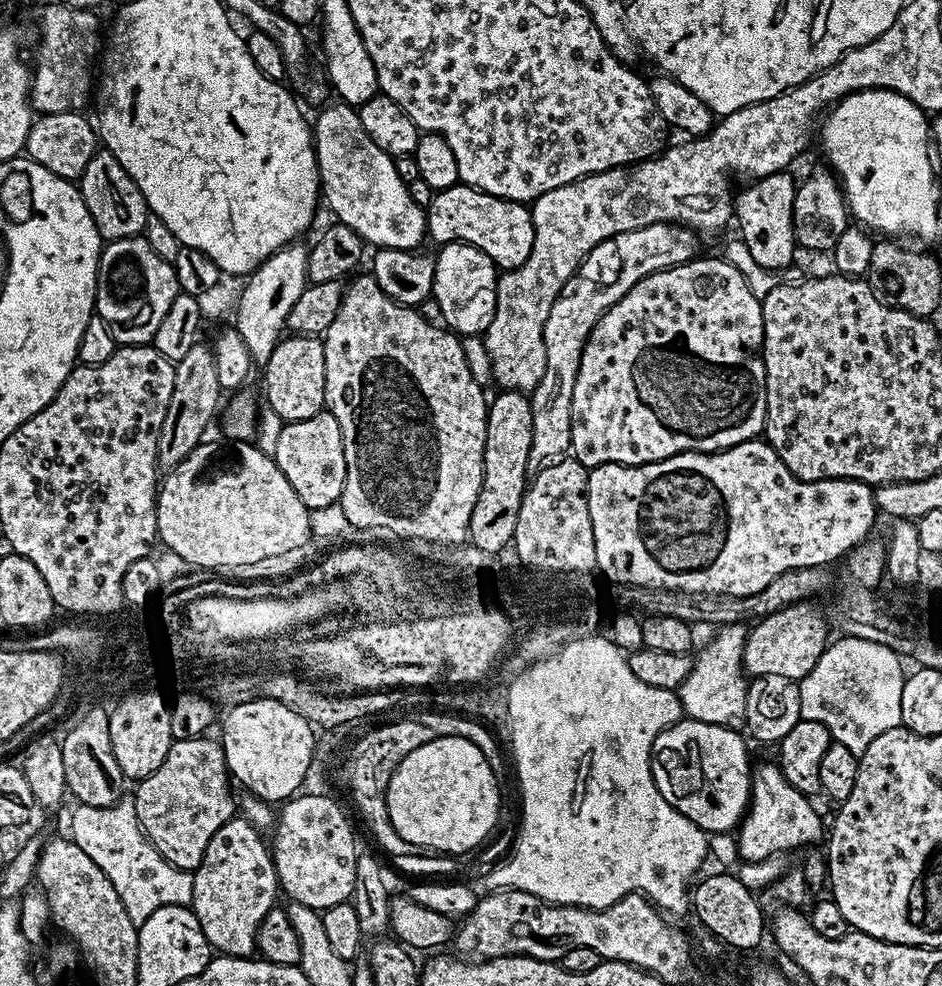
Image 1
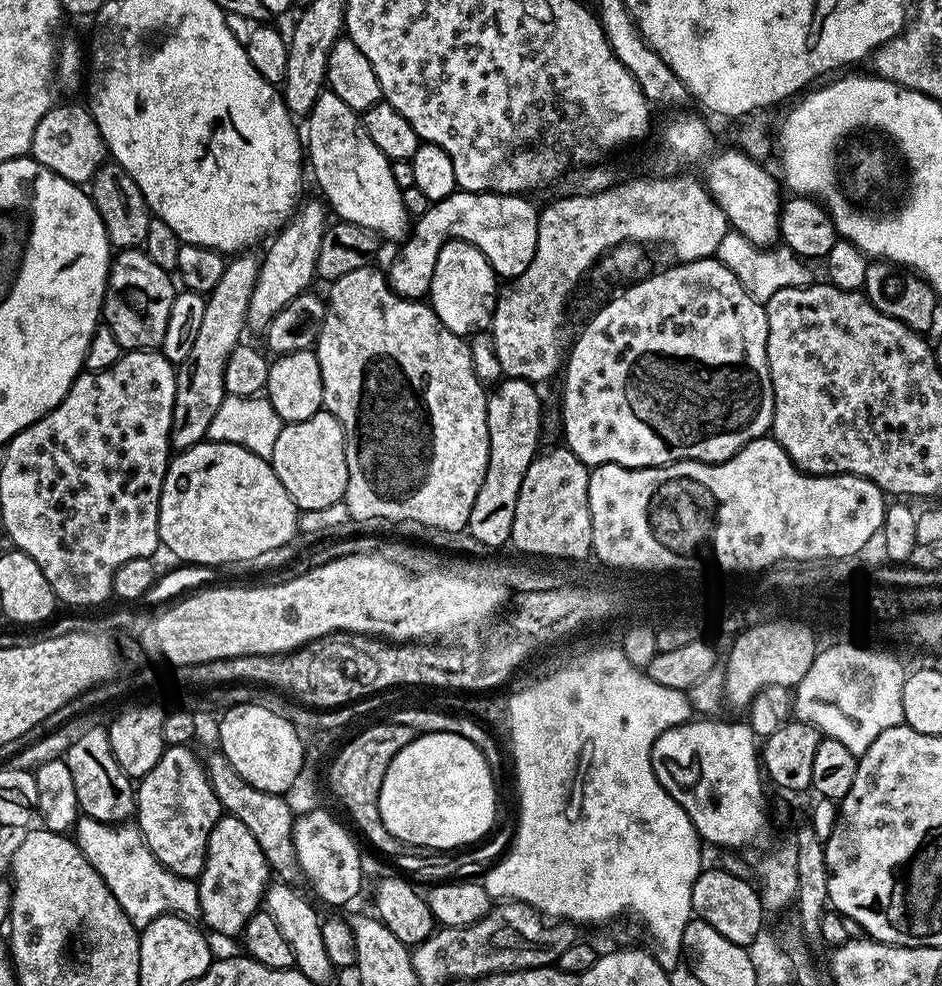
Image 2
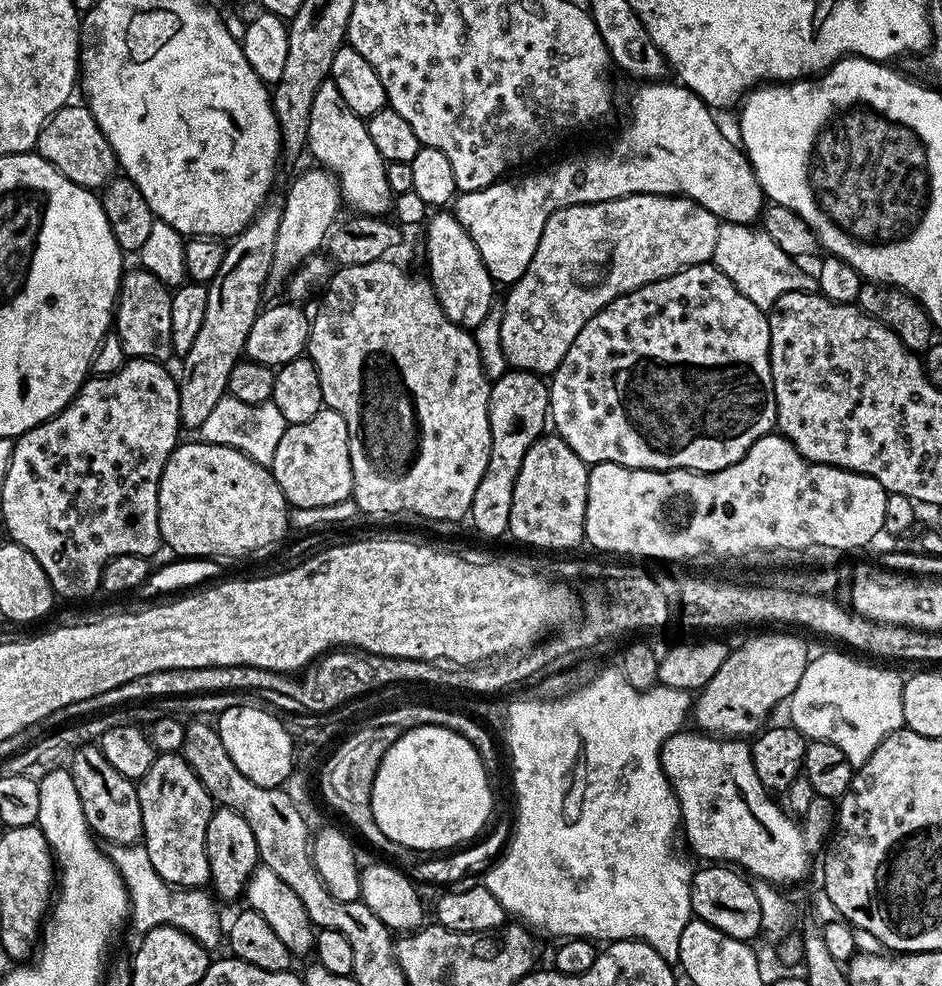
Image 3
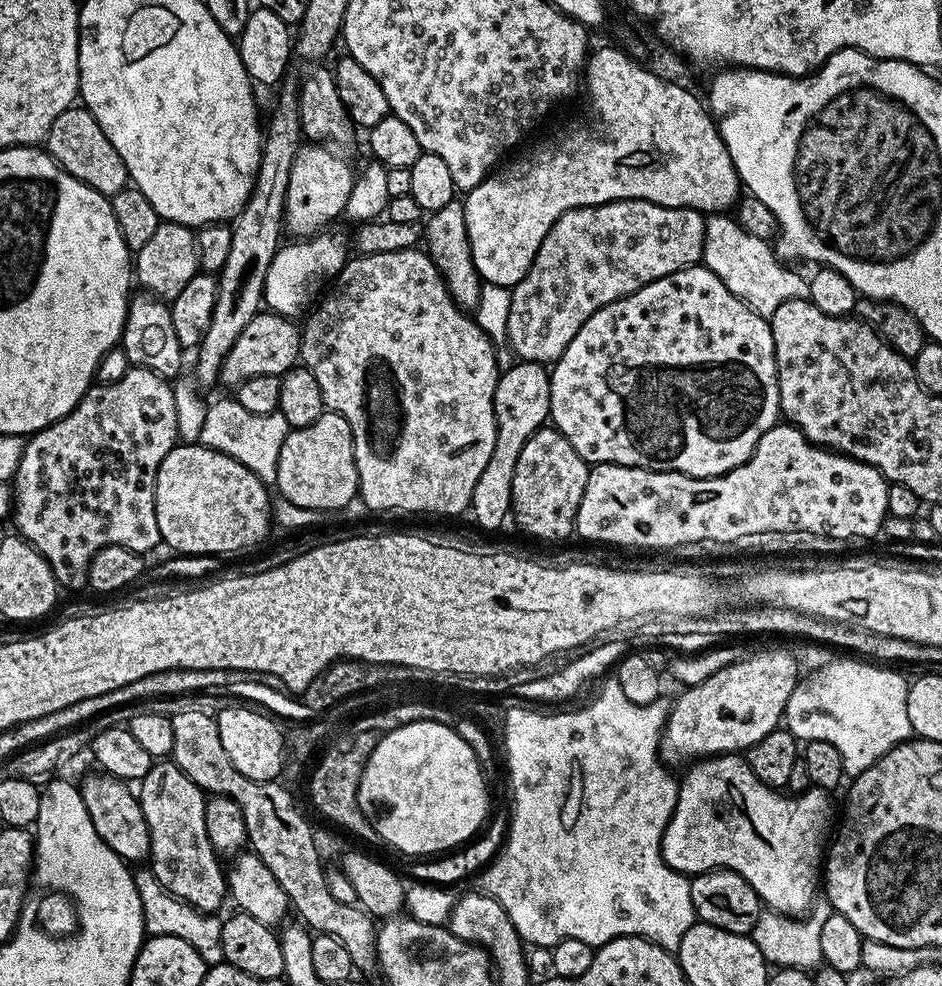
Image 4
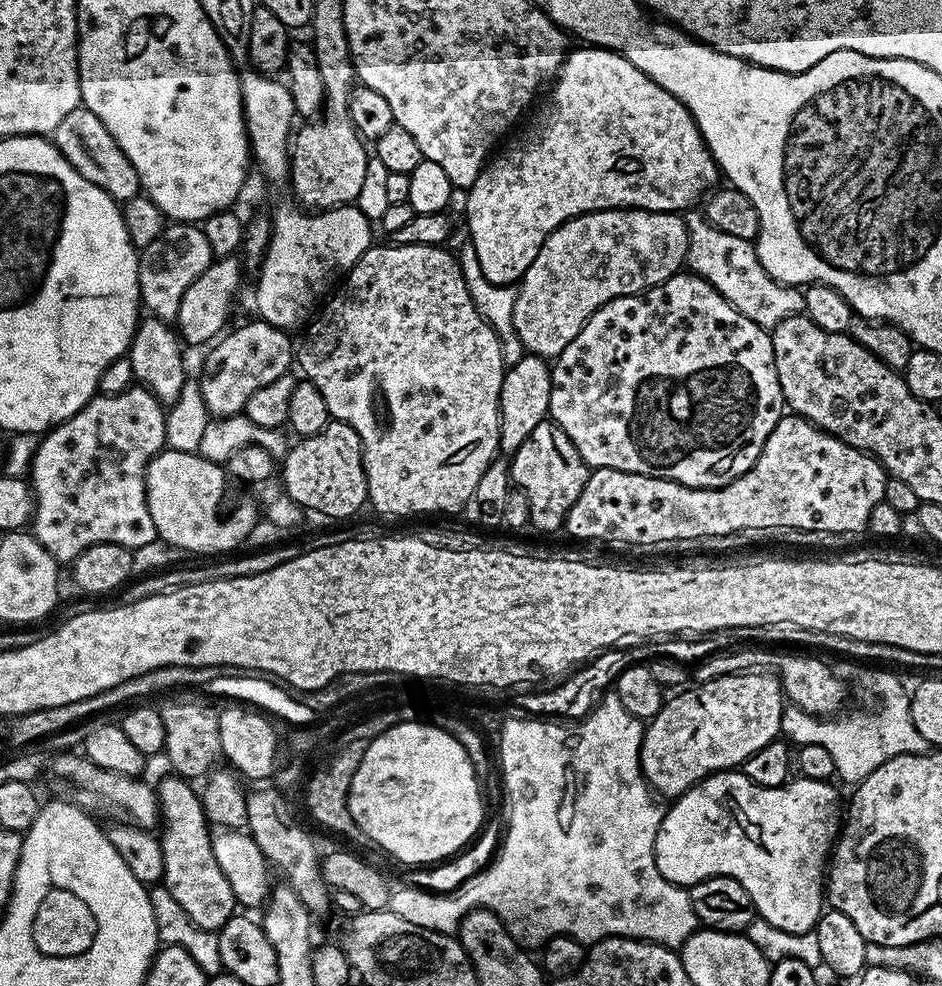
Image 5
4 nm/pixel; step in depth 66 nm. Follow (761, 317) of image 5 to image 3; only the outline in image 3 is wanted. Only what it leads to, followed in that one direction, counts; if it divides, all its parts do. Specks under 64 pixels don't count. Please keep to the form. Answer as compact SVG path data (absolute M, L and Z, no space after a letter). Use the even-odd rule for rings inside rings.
M721 223L718 230L718 242L714 242L714 254L711 263L715 264L754 306L770 310L782 294L791 292L814 292L817 291L818 285L815 275L808 272L795 272L792 269L794 264L793 257L787 256L786 253L759 227L749 226L746 224Z

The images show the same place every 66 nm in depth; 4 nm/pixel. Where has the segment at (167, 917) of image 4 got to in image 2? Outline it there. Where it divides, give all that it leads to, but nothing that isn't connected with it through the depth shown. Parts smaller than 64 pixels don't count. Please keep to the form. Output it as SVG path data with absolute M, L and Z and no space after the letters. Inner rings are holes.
M81 815L74 825L74 839L90 866L94 866L106 882L110 894L118 898L118 906L122 906L126 918L130 918L136 928L143 930L159 916L196 918L201 915L197 881L176 876L169 868L162 866L162 862L154 858L150 846L146 846L139 827L128 822L103 824Z

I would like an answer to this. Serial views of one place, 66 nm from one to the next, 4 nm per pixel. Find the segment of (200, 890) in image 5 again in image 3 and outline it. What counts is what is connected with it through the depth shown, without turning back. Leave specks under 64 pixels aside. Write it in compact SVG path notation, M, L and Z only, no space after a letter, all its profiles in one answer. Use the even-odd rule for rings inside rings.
M161 752L157 755L150 770L139 777L138 802L142 806L142 843L146 854L150 854L150 862L154 862L154 870L158 870L160 877L173 888L204 888L212 879L206 850L206 826L210 826L214 801L180 752Z

